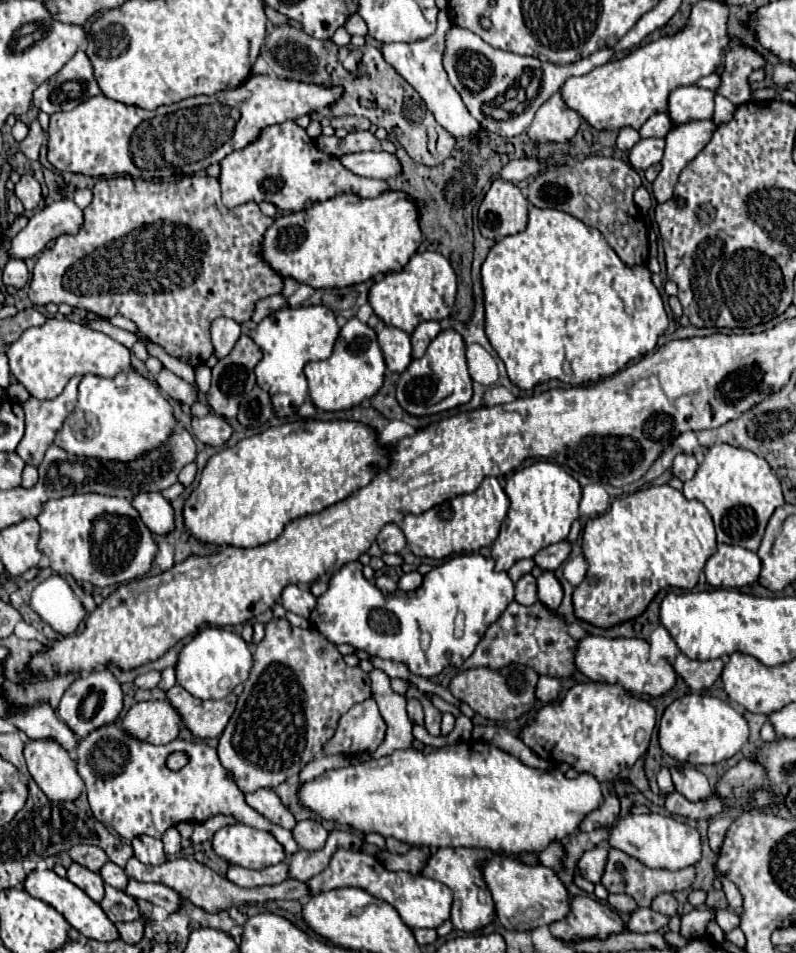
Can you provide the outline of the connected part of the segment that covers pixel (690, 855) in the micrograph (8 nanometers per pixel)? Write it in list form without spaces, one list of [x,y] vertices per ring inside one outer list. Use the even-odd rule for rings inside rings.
[[[630,814],[622,818],[612,828],[610,846],[638,858],[648,868],[680,870],[680,868],[698,864],[702,858],[702,844],[696,828],[662,814]]]

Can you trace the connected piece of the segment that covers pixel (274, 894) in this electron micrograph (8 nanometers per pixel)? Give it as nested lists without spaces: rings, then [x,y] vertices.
[[[130,858],[126,864],[126,874],[134,880],[140,882],[156,882],[156,884],[164,884],[172,890],[176,890],[182,898],[190,900],[194,906],[210,912],[210,914],[218,914],[222,910],[228,910],[232,906],[242,906],[242,904],[250,904],[250,902],[266,902],[266,900],[306,900],[308,898],[308,888],[304,882],[298,880],[284,880],[280,884],[274,886],[258,886],[254,890],[242,890],[240,886],[236,886],[234,882],[222,878],[220,874],[214,874],[214,870],[210,870],[208,866],[196,862],[196,860],[188,860],[188,858],[174,858],[174,860],[166,860],[158,866],[146,866],[142,864],[138,858]]]

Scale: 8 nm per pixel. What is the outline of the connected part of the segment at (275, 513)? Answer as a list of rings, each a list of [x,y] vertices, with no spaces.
[[[312,418],[286,422],[282,426],[268,428],[262,434],[244,438],[236,446],[226,448],[208,460],[202,470],[200,484],[192,490],[184,504],[184,528],[200,544],[256,548],[276,540],[292,520],[318,514],[324,508],[344,500],[358,488],[366,486],[374,474],[386,466],[386,448],[380,446],[376,434],[360,422],[322,422]]]

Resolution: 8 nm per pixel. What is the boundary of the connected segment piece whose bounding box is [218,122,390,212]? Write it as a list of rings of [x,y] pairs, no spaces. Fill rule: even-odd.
[[[284,122],[284,124],[276,124],[276,126],[268,126],[260,138],[252,144],[248,144],[242,150],[234,150],[232,154],[228,154],[222,162],[222,172],[220,172],[220,186],[222,186],[222,202],[228,208],[246,204],[246,202],[272,202],[276,208],[280,210],[290,210],[290,212],[300,212],[300,210],[308,210],[310,206],[314,206],[316,202],[326,202],[338,194],[356,194],[360,198],[376,198],[382,192],[390,190],[386,180],[374,180],[374,178],[362,178],[352,174],[350,170],[346,170],[340,160],[336,156],[330,154],[322,154],[316,146],[314,140],[306,134],[306,130],[302,130],[300,126],[296,126],[296,122]]]

